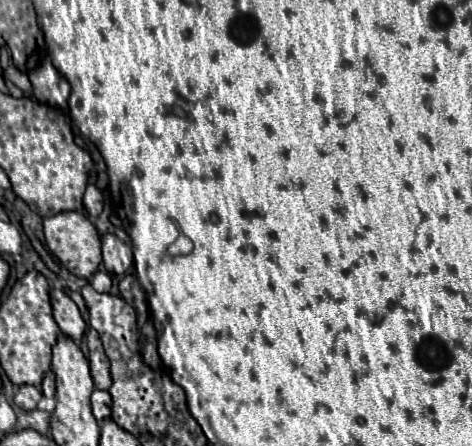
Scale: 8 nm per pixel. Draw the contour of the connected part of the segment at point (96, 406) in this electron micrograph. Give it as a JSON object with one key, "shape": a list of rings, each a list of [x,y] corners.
{"shape":[[[94,390],[92,392],[92,414],[96,420],[102,420],[112,414],[112,396],[106,390]]]}

